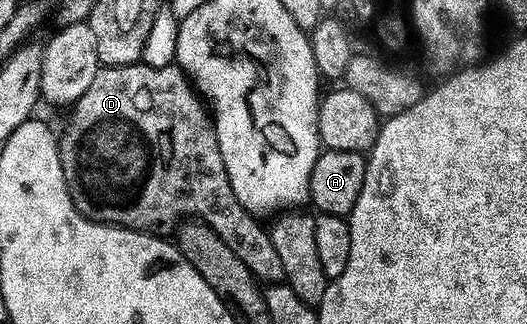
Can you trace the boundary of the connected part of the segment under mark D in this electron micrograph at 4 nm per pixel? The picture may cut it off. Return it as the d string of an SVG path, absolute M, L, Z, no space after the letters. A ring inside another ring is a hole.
M177 65L102 66L92 84L88 84L88 92L73 103L70 112L62 134L60 130L58 155L68 192L79 212L91 222L105 222L107 226L126 226L130 230L166 236L170 229L171 233L179 225L183 216L189 216L207 222L216 236L220 236L220 240L224 240L224 244L244 260L259 283L278 284L283 281L284 264L280 264L280 255L272 245L269 229L261 226L258 223L261 221L245 210L240 200L236 200L236 192L232 192L232 184L224 168L224 156L220 156L211 111Z

